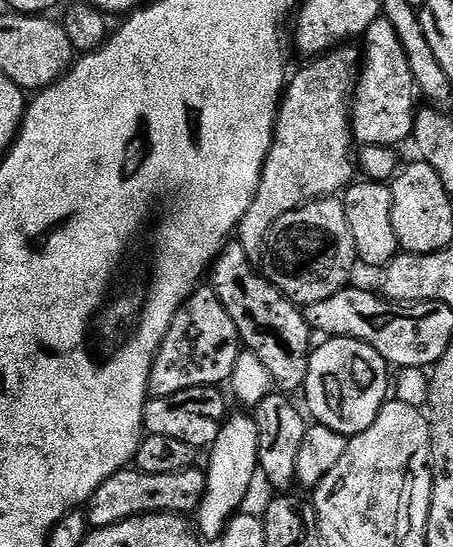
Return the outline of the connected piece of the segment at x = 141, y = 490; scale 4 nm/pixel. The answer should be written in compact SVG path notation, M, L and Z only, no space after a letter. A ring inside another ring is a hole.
M128 467L105 479L105 483L93 491L85 506L87 524L91 529L104 529L130 517L144 517L147 513L191 515L198 510L206 486L207 474L199 467L173 471L169 475L149 475Z

